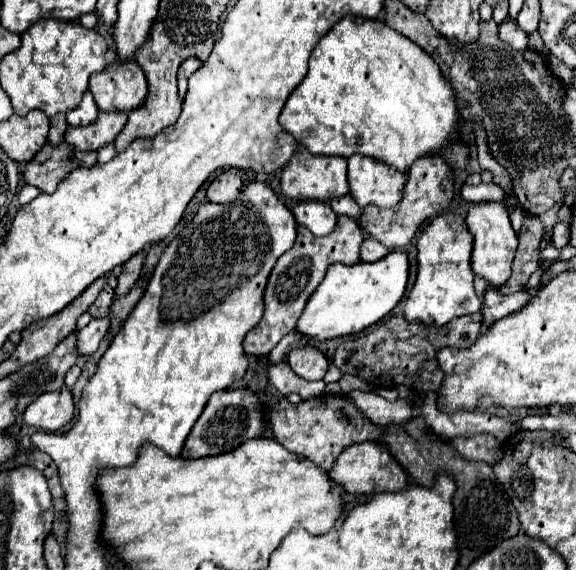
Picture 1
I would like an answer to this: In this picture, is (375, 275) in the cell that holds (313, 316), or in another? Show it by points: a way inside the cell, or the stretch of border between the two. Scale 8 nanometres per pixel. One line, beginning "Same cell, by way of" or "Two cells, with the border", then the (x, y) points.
Same cell, by way of (376, 290), (383, 282)

